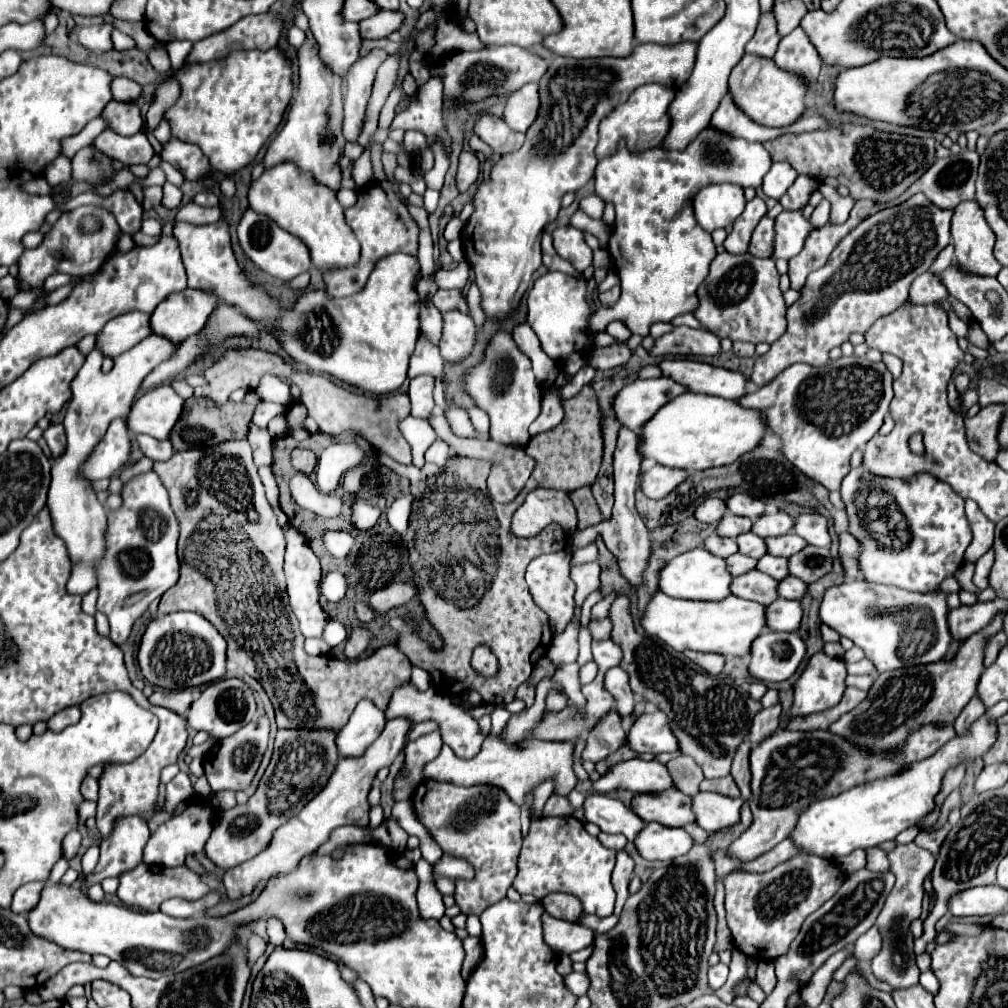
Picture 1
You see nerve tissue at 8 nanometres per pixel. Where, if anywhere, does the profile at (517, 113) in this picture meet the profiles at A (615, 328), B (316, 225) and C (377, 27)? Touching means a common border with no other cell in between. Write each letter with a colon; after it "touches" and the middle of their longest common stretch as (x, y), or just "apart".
A: apart
B: apart
C: apart

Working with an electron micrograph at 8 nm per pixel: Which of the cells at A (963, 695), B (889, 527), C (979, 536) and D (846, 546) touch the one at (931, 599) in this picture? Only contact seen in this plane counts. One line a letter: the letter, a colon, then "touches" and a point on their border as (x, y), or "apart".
A: touches (911, 665)
B: touches (897, 587)
C: apart
D: touches (852, 579)

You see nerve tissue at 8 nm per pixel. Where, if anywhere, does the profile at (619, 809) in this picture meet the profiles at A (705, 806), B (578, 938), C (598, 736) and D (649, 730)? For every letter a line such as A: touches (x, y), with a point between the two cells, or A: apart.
A: apart
B: apart
C: apart
D: apart

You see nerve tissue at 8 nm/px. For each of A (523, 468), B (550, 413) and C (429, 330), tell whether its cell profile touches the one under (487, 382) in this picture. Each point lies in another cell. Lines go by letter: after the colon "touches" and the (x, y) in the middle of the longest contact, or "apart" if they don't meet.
A: touches (504, 444)
B: touches (535, 419)
C: apart

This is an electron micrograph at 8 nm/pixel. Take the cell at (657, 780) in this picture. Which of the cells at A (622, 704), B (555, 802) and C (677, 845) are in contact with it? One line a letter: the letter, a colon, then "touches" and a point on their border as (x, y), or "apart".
A: apart
B: apart
C: apart

